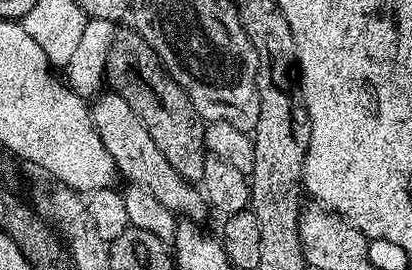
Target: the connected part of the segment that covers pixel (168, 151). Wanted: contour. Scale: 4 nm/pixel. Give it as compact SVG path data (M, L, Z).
M133 30L115 31L111 48L108 50L104 80L116 94L120 94L120 98L124 98L124 102L128 102L128 106L132 106L132 110L138 115L140 122L144 122L148 134L152 134L152 142L156 142L156 146L160 146L160 154L164 154L164 158L168 158L168 162L172 162L172 168L185 180L201 181L204 174L204 162L207 158L202 143L203 121L192 106L188 94L166 73L166 67L162 64L161 58L152 50L152 46L148 46L148 42L144 42L140 33Z

